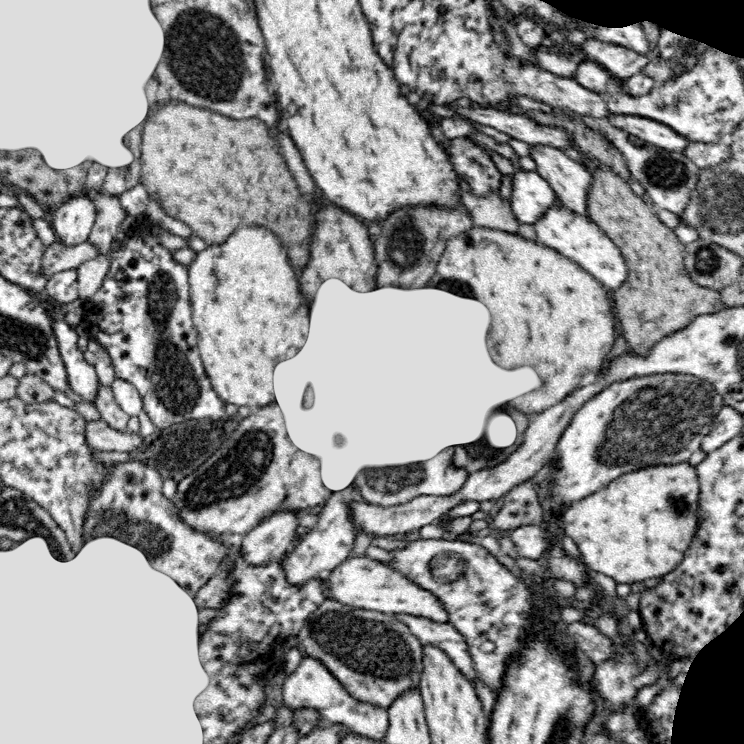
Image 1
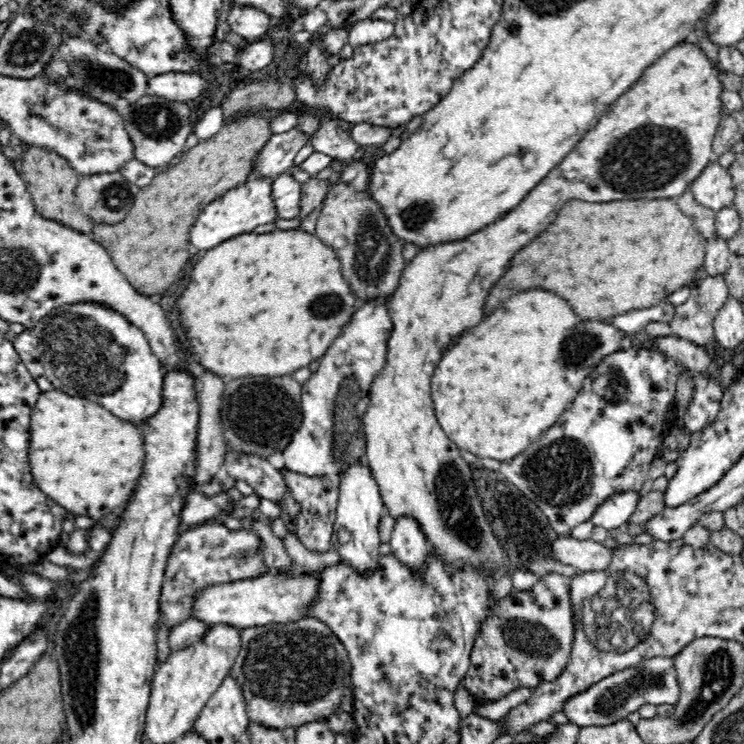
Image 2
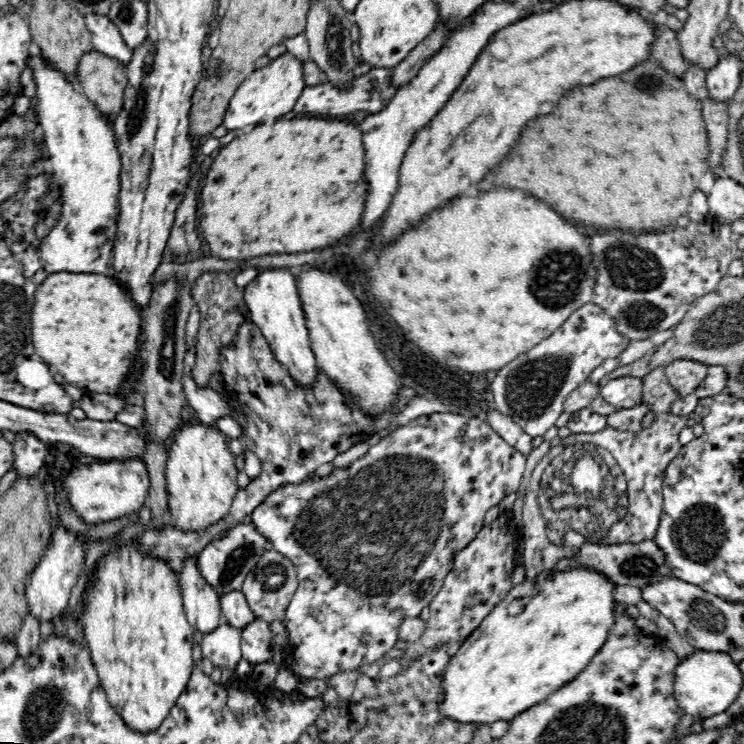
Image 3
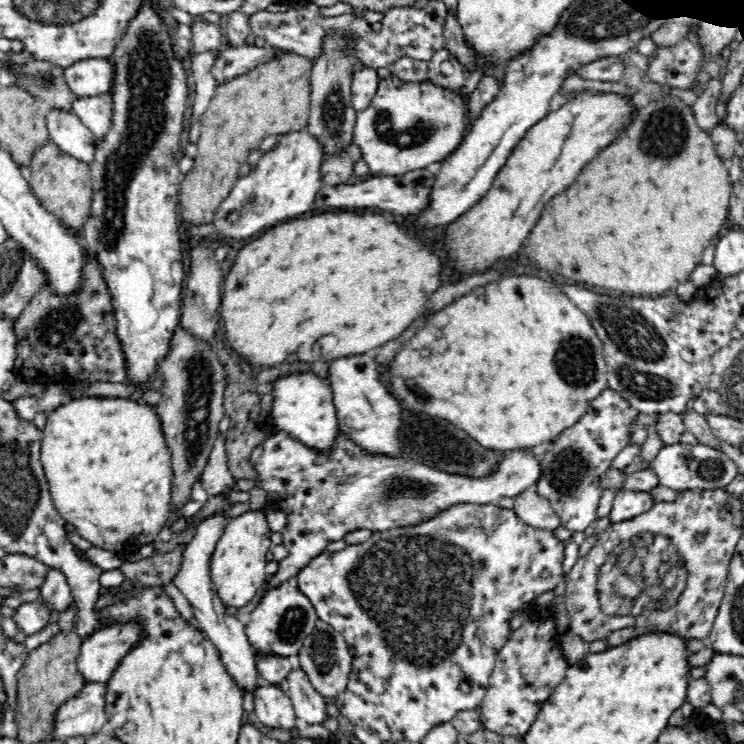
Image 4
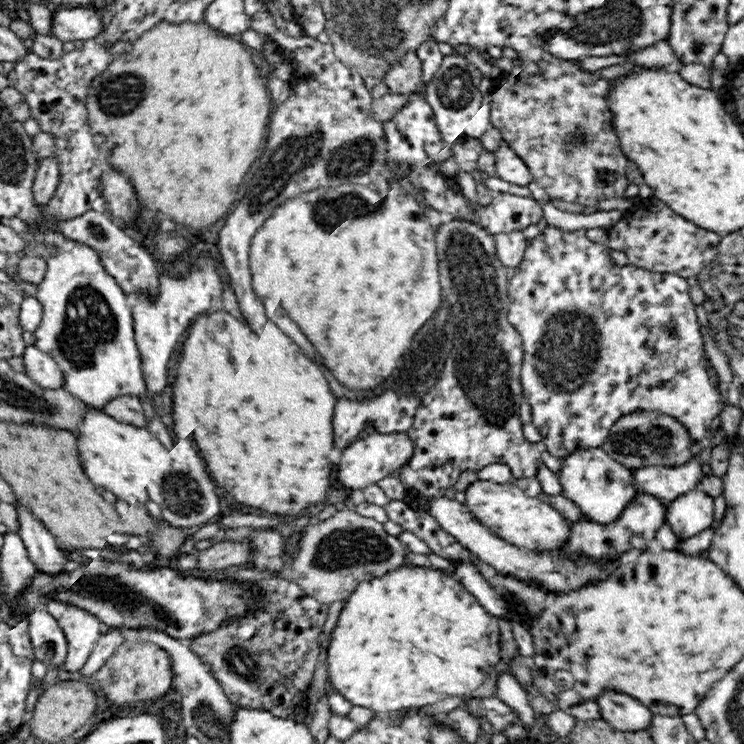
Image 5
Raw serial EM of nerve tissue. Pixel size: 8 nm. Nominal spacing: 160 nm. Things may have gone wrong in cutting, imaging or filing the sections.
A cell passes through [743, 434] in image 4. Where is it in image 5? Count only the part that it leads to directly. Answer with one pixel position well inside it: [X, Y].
[405, 77]

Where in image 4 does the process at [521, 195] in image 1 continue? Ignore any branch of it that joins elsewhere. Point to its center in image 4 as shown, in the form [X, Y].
[408, 194]

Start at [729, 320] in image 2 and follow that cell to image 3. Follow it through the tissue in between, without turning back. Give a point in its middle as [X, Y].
[730, 200]

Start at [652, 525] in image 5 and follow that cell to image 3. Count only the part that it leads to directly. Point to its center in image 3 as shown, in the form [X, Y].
[233, 606]

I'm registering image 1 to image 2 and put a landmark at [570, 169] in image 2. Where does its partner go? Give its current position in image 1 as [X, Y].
[267, 89]

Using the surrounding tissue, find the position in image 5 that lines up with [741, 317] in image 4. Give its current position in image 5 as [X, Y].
[303, 21]

